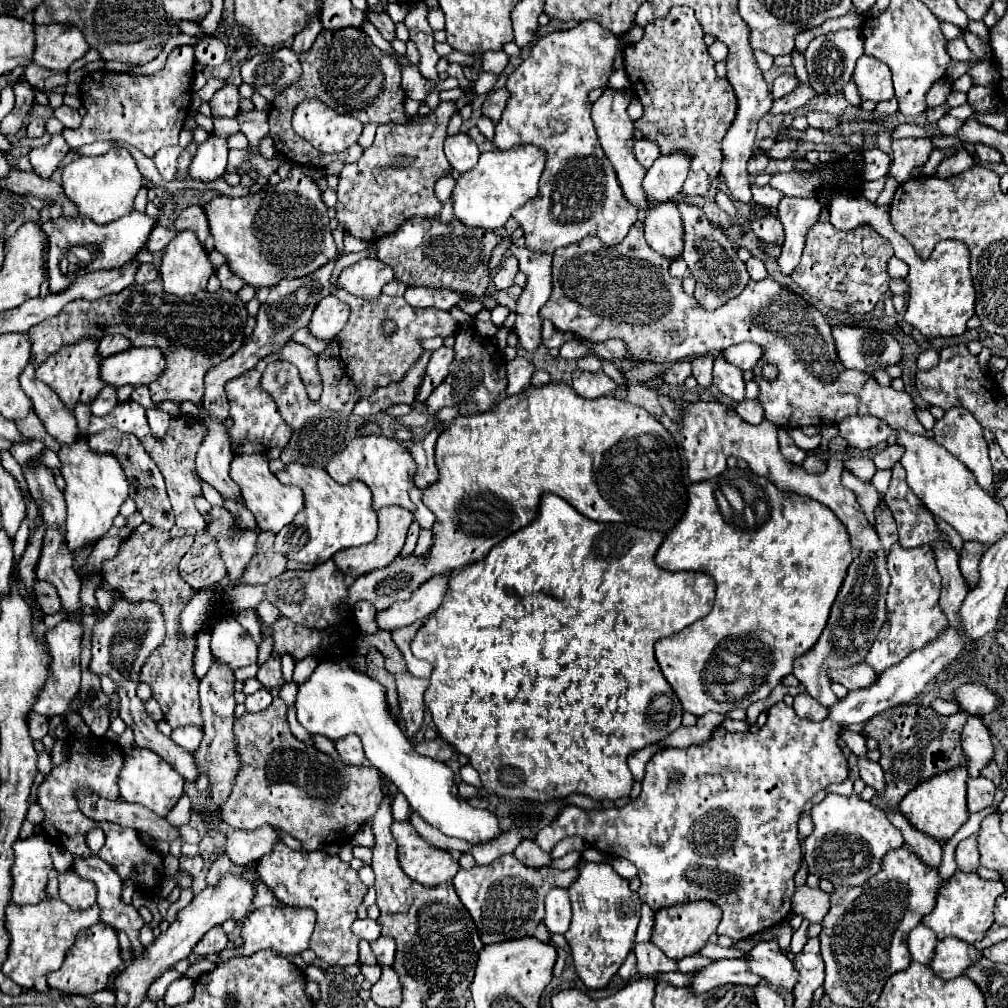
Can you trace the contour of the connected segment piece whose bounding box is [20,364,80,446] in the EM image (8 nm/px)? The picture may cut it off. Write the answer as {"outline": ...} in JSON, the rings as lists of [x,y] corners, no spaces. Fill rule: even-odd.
{"outline":[[[28,364],[20,376],[22,390],[32,400],[34,412],[42,420],[46,432],[58,440],[58,444],[74,444],[80,438],[74,412],[68,412],[68,408],[64,408],[60,400],[56,400],[56,394],[44,382],[40,382],[34,372],[36,368]]]}

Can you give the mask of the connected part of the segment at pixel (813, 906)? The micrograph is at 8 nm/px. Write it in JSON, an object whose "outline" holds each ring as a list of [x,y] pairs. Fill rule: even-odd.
{"outline":[[[798,886],[792,896],[792,910],[796,914],[804,914],[810,922],[820,922],[828,914],[830,896],[818,888]]]}

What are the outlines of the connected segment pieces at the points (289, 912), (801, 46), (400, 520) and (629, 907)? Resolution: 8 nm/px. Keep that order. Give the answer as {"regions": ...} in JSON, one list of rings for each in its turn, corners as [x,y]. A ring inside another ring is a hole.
{"regions":[[[[264,906],[260,910],[254,910],[248,914],[248,918],[242,924],[242,938],[244,944],[238,949],[224,949],[219,953],[220,958],[226,961],[238,956],[252,956],[260,950],[272,950],[282,956],[296,956],[308,948],[310,934],[314,930],[316,916],[310,908],[300,908],[300,906]]],[[[812,28],[812,30],[804,30],[804,32],[800,32],[800,34],[796,36],[796,50],[804,52],[806,46],[808,46],[816,36],[820,36],[820,32],[814,32],[814,28]]],[[[386,506],[382,510],[378,510],[378,522],[380,522],[380,530],[378,530],[378,536],[372,544],[368,546],[360,546],[360,548],[348,548],[344,552],[336,552],[334,556],[334,562],[336,566],[346,574],[346,576],[352,576],[352,578],[358,578],[358,576],[364,576],[372,570],[378,570],[378,568],[384,568],[388,566],[402,550],[404,542],[406,542],[406,534],[408,534],[408,528],[414,520],[414,514],[406,508],[400,508],[400,506]]],[[[578,862],[578,876],[568,888],[572,900],[572,924],[566,940],[572,948],[576,972],[588,988],[604,988],[618,972],[634,946],[640,922],[640,898],[628,888],[628,880],[606,862]]]]}

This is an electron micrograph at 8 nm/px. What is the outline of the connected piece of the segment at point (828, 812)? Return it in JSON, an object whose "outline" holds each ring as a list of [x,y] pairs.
{"outline":[[[826,794],[820,804],[812,806],[810,814],[814,820],[814,832],[804,840],[808,872],[822,880],[830,880],[834,886],[860,886],[868,882],[880,872],[886,852],[904,844],[902,832],[890,824],[884,812],[872,802],[864,802],[858,794]]]}

